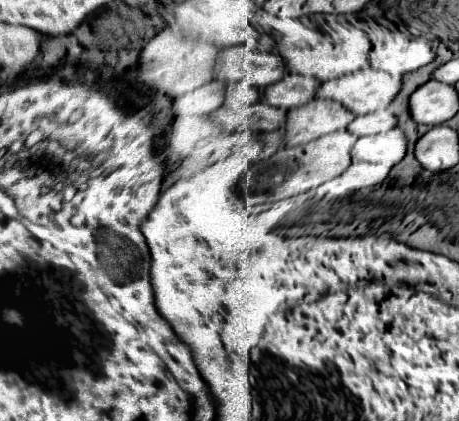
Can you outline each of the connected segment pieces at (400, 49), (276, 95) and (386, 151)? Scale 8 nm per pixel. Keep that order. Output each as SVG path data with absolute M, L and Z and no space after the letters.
M397 38L377 44L369 52L369 66L381 68L381 72L389 72L391 76L401 76L405 72L417 70L433 60L433 50L423 40Z
M289 74L281 78L277 84L269 84L261 88L261 102L273 106L273 108L297 108L301 104L307 104L315 98L319 82L309 76L295 76Z
M389 130L389 132L381 132L381 134L373 134L373 136L363 136L353 146L353 158L355 158L353 164L338 177L322 184L315 190L309 190L307 194L303 194L301 200L303 202L307 202L307 200L319 201L327 197L328 194L338 194L334 198L331 197L331 199L338 199L349 195L349 192L361 190L361 188L373 188L405 156L405 150L407 150L407 140L401 130Z

